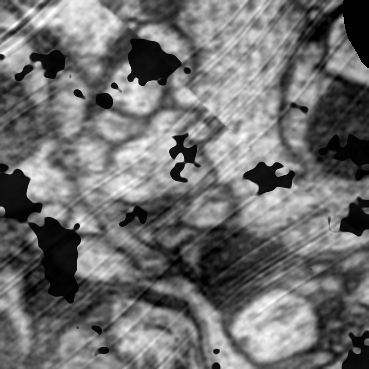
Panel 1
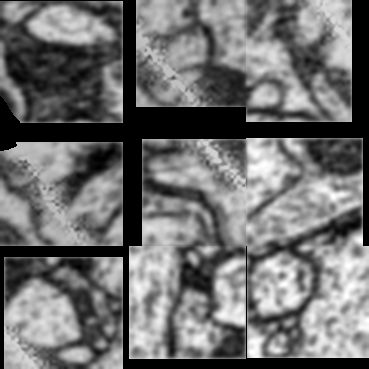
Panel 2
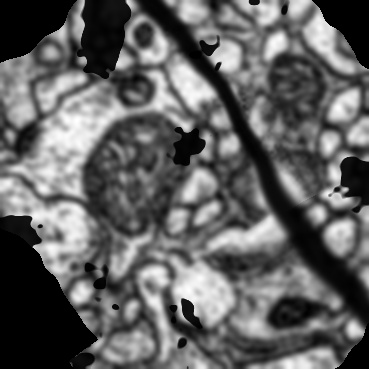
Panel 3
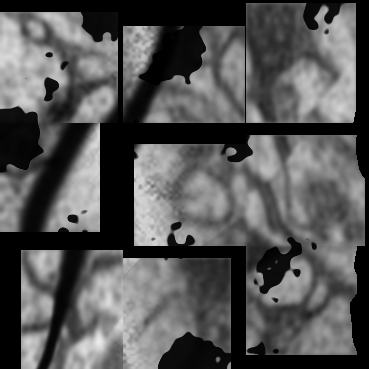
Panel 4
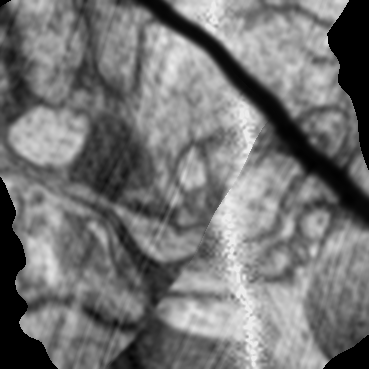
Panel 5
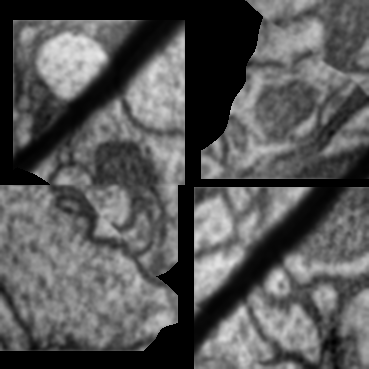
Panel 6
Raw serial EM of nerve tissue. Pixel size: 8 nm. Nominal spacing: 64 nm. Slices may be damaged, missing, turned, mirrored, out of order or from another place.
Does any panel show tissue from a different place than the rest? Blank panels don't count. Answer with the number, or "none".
3

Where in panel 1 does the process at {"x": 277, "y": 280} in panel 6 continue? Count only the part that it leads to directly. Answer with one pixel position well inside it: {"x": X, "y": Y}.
{"x": 113, "y": 126}

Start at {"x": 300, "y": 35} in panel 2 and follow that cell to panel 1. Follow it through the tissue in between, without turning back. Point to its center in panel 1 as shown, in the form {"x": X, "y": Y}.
{"x": 90, "y": 149}

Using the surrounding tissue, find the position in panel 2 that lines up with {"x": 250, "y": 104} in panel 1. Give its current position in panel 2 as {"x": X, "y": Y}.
{"x": 363, "y": 332}

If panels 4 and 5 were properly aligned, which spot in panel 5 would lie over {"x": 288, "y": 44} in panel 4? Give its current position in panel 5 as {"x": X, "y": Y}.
{"x": 135, "y": 360}

